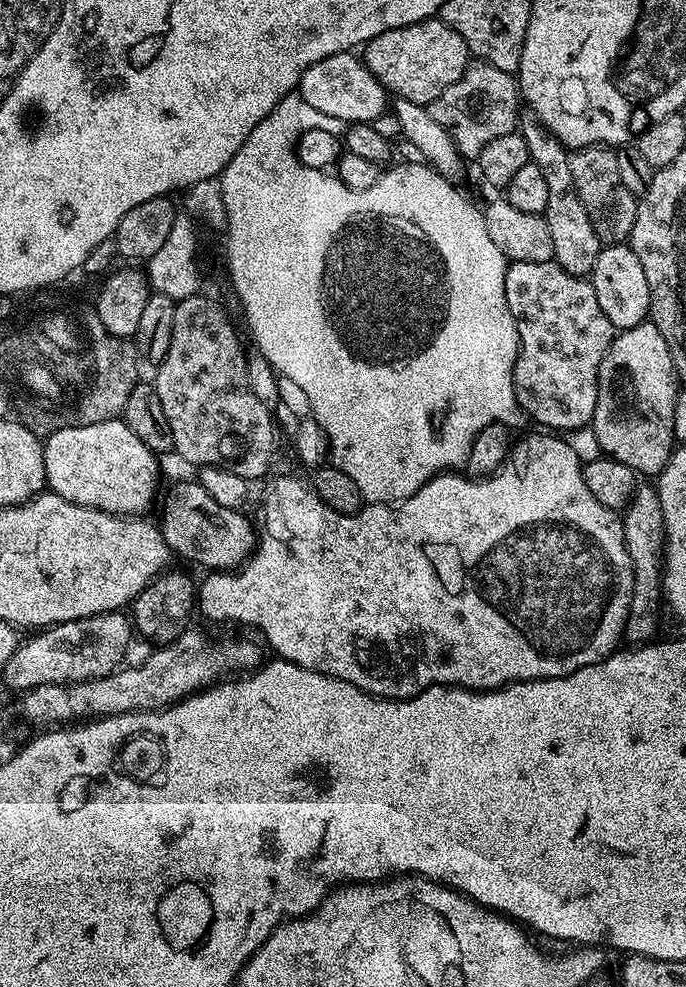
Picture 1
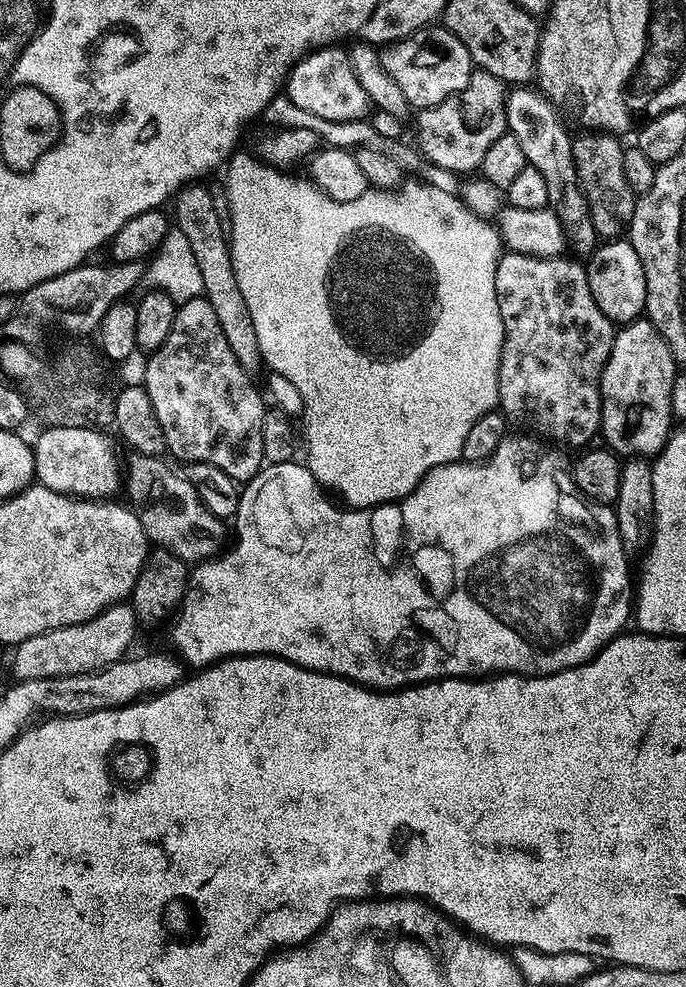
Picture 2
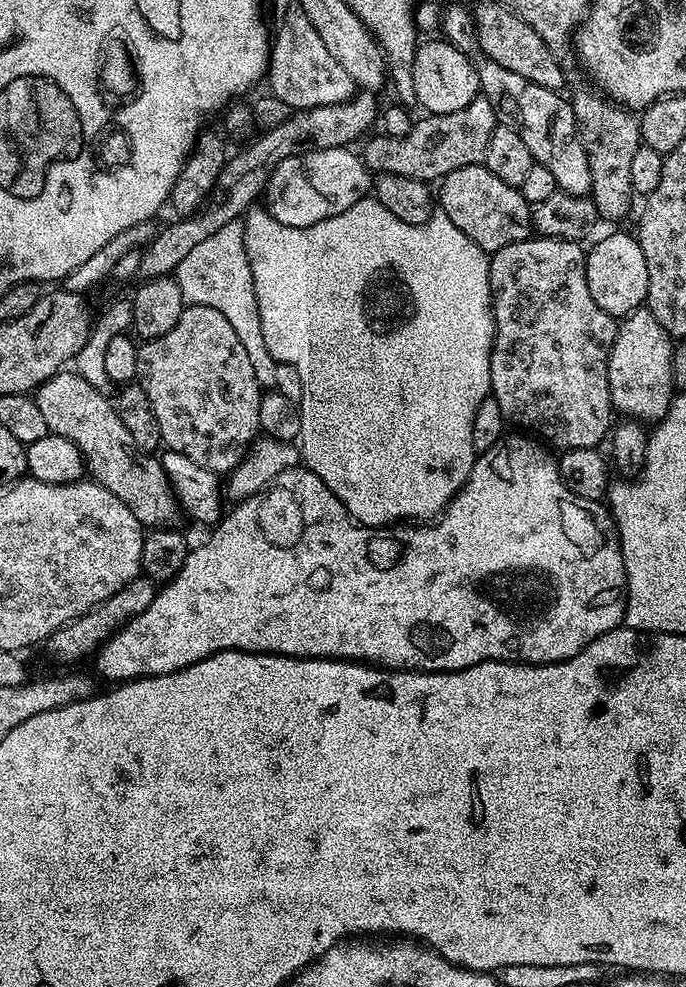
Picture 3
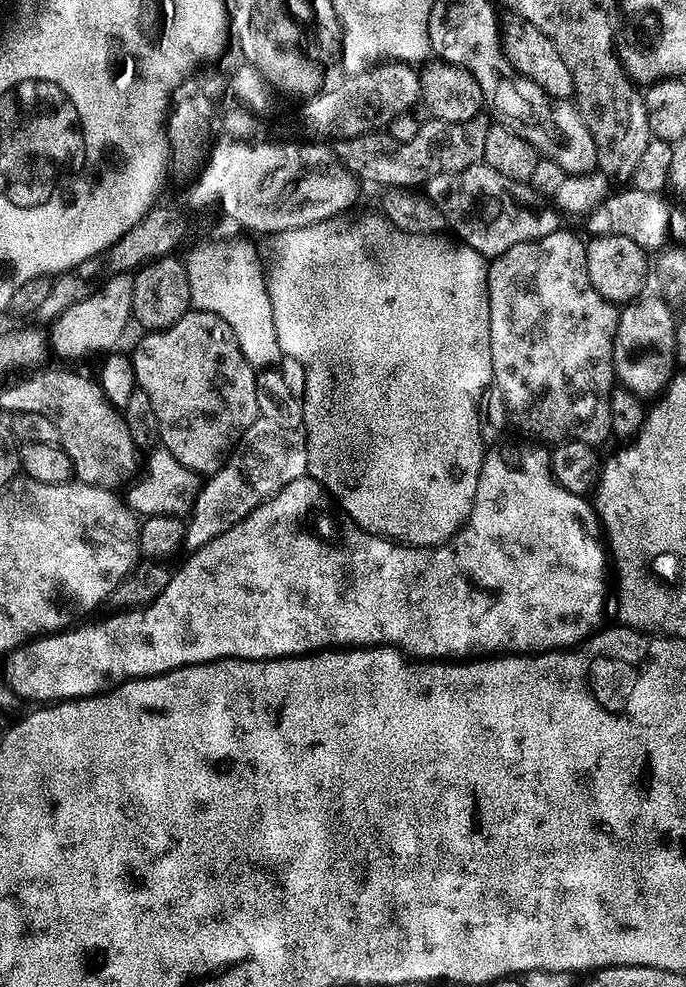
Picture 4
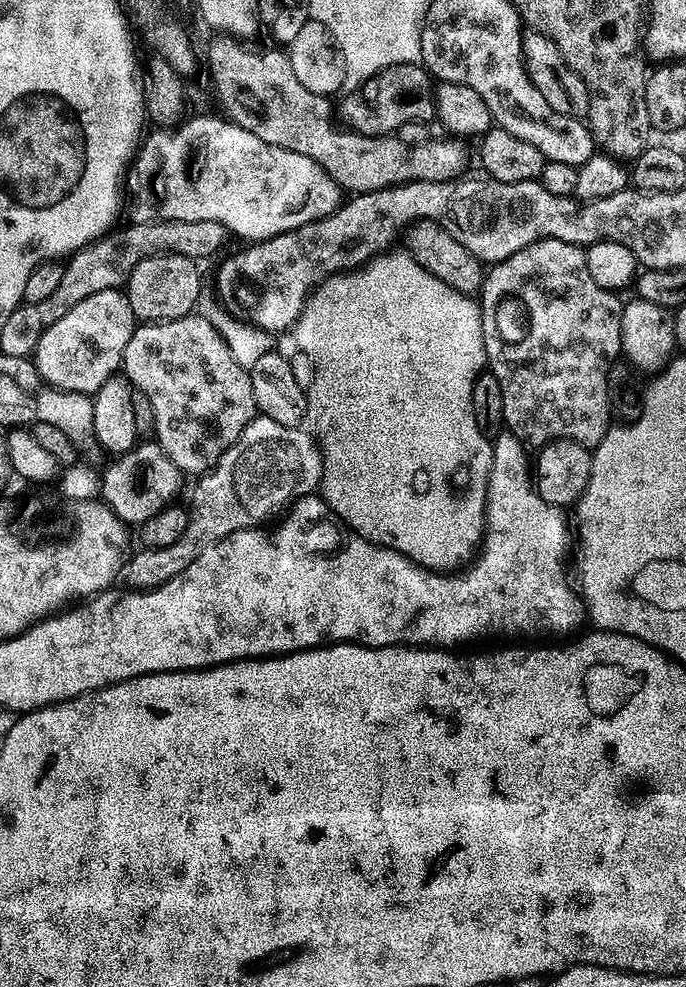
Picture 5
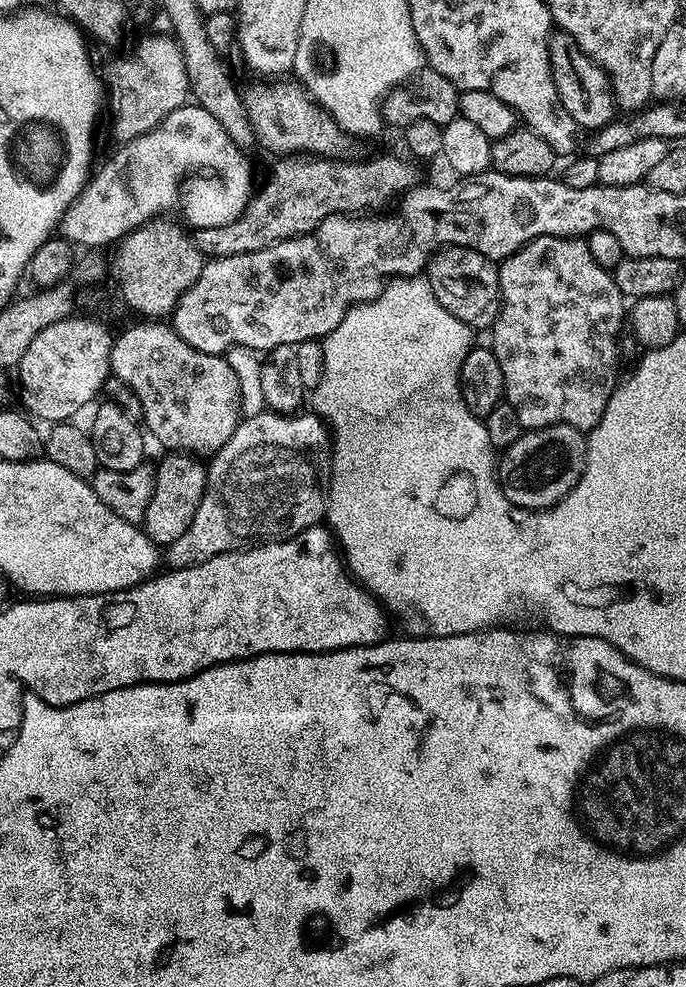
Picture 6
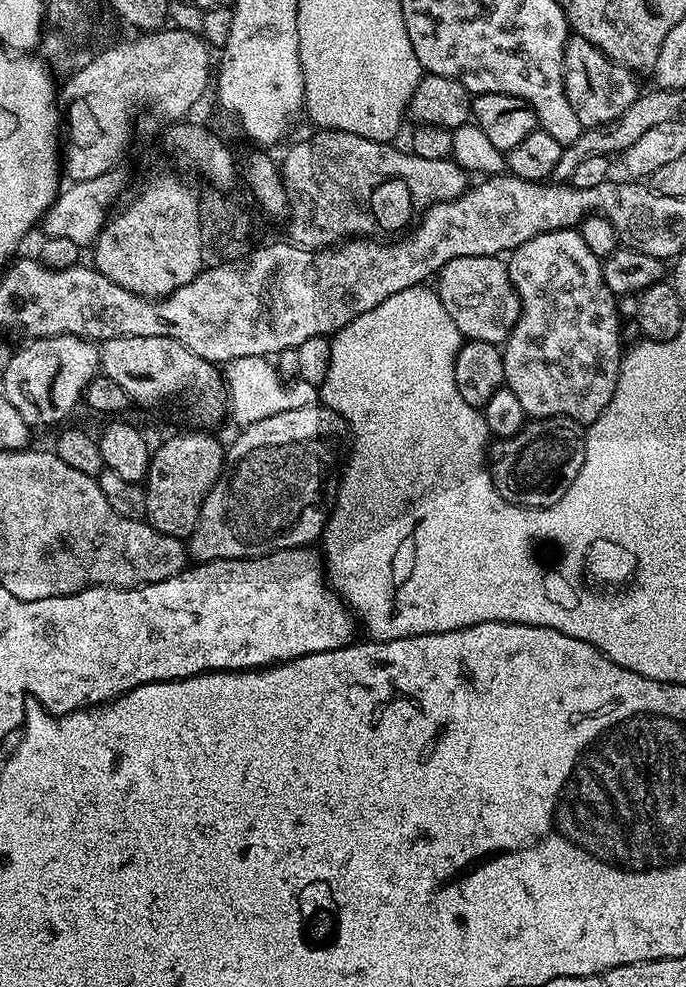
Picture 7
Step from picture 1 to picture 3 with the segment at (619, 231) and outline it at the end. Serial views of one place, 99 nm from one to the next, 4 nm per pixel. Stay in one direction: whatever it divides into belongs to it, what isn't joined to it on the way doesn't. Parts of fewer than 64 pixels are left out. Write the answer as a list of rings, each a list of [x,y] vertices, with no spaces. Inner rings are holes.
[[[588,88],[578,89],[570,96],[570,103],[580,141],[590,162],[590,199],[594,202],[596,215],[601,221],[620,220],[631,210],[632,200],[634,201],[630,169],[634,153],[640,149],[642,143],[640,121],[635,111],[625,108],[615,100],[609,100],[599,90]]]

